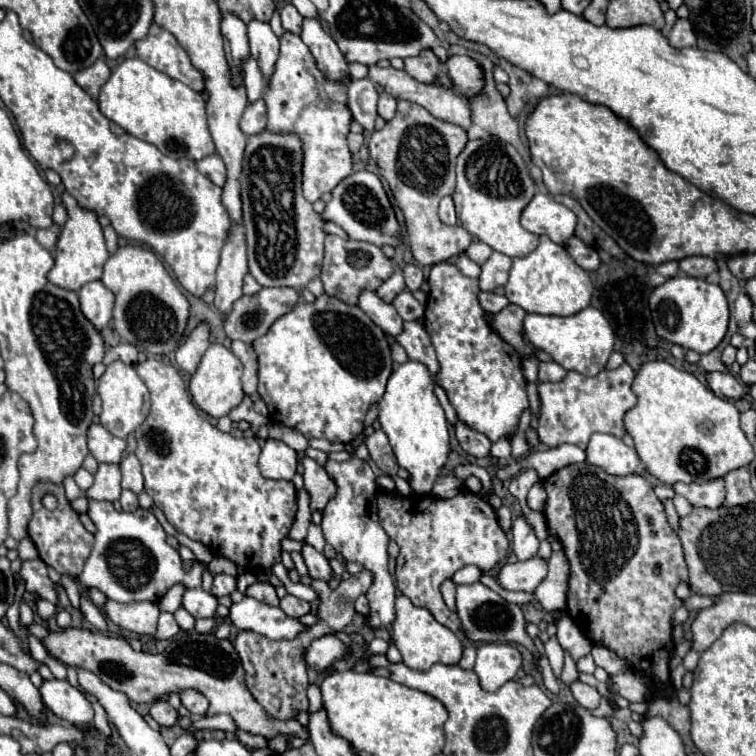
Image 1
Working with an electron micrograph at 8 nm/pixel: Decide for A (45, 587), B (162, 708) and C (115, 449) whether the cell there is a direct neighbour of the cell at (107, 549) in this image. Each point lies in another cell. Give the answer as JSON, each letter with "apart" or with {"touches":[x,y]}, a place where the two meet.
{"A":"apart","B":"apart","C":"apart"}

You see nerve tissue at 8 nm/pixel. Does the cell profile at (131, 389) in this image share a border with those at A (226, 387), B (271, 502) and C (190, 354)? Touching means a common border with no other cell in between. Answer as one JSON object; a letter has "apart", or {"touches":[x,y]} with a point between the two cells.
{"A":"apart","B":{"touches":[142,382]},"C":"apart"}

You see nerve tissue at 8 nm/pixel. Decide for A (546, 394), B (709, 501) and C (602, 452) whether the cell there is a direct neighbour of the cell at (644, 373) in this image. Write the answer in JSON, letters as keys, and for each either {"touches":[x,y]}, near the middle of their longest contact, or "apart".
{"A":{"touches":[632,407]},"B":{"touches":[697,482]},"C":{"touches":[636,453]}}

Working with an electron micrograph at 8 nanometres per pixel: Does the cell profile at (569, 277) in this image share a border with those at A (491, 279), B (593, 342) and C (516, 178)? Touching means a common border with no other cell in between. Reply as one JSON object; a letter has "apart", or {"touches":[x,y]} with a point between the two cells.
{"A":{"touches":[507,277]},"B":{"touches":[557,315]},"C":{"touches":[530,251]}}

